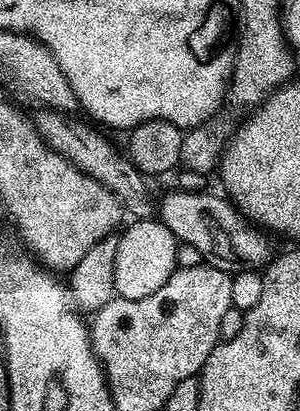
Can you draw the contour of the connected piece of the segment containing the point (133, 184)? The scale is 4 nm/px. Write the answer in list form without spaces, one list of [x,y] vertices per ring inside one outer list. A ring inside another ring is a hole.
[[[40,109],[34,118],[34,126],[38,134],[44,138],[44,144],[51,151],[56,151],[66,161],[70,161],[82,173],[94,177],[120,203],[125,212],[132,214],[133,220],[151,219],[154,215],[154,197],[148,192],[149,180],[140,174],[135,165],[129,161],[127,154],[116,152],[116,147],[104,135],[95,131],[95,126],[87,127],[80,119],[72,119],[71,114],[53,109]]]

